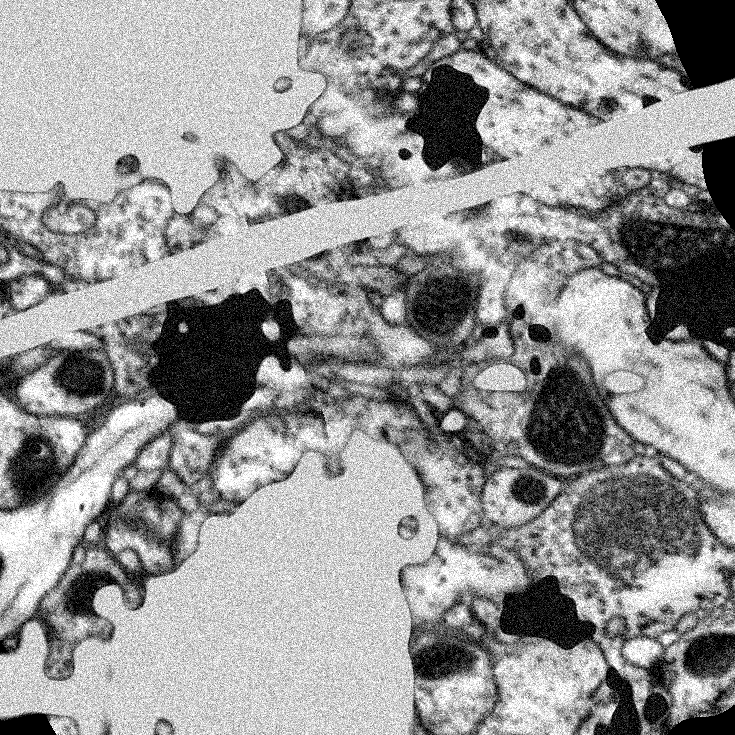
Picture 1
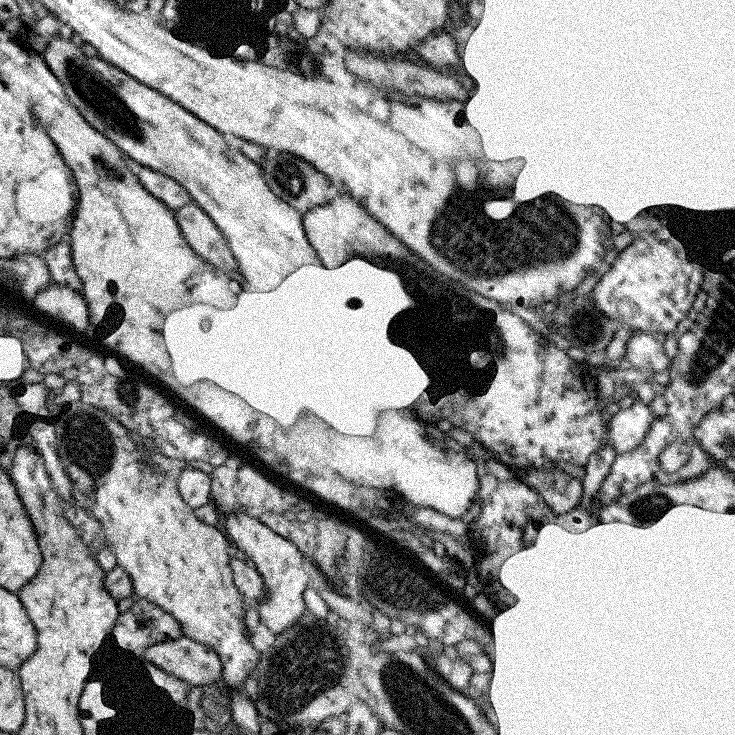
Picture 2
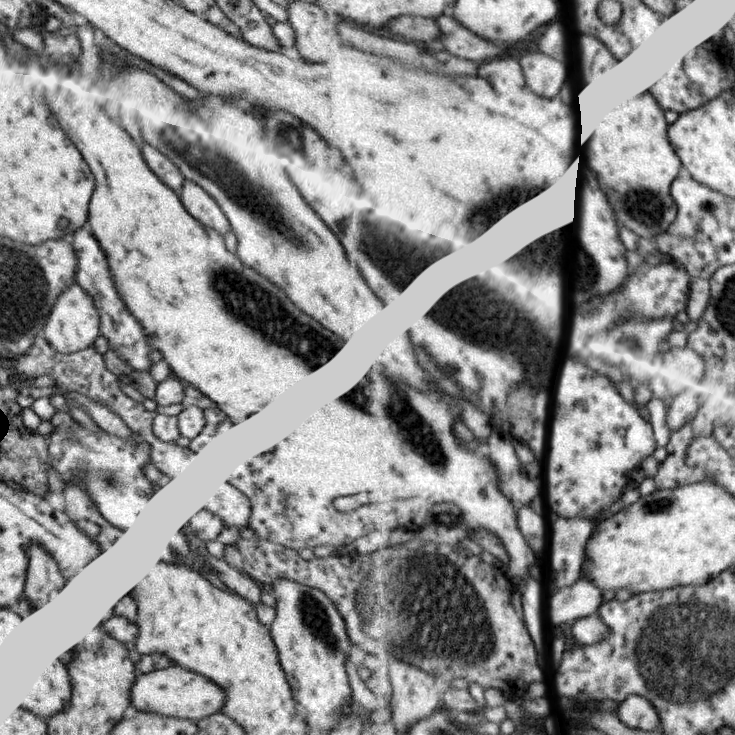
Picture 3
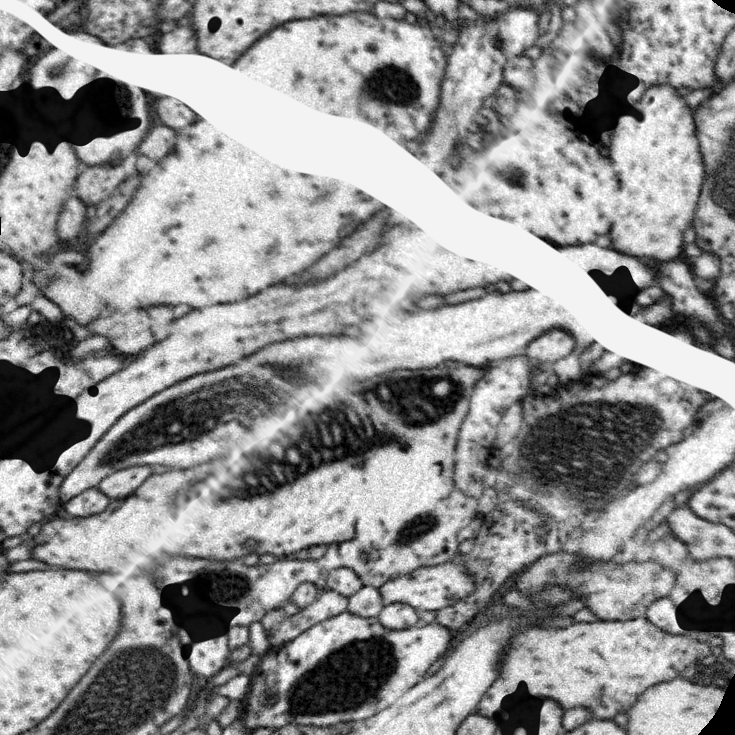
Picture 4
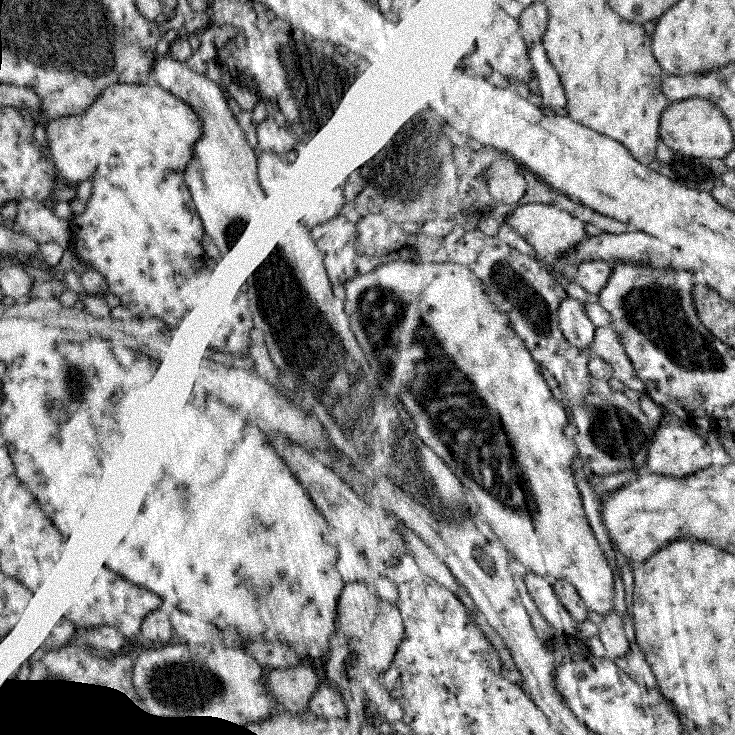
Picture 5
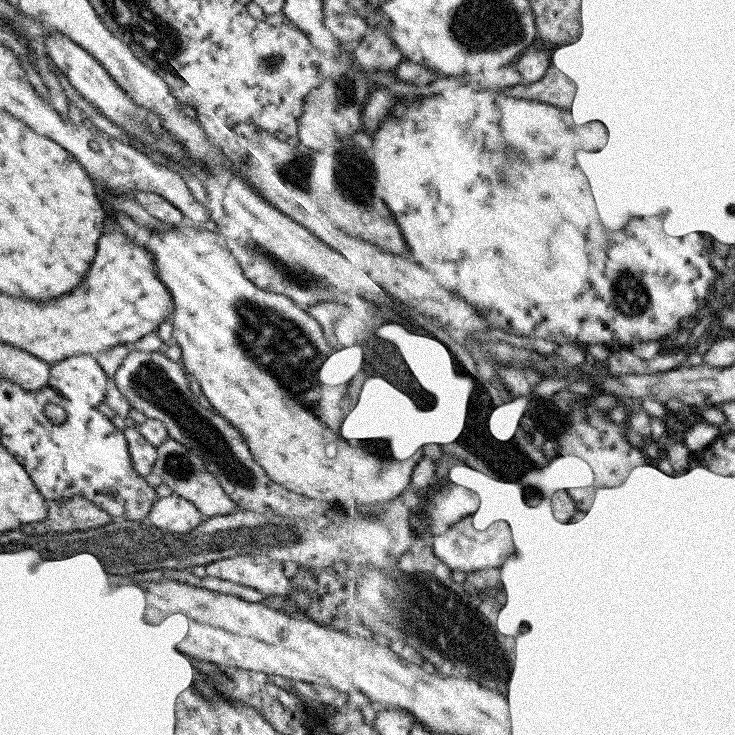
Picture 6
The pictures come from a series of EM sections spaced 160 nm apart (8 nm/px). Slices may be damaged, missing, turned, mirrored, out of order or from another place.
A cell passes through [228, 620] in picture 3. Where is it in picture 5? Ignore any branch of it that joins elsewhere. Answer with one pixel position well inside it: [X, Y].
[613, 85]

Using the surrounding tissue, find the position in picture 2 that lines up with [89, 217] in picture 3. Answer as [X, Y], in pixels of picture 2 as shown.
[77, 240]

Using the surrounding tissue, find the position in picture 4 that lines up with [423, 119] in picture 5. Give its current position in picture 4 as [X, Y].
[610, 480]

